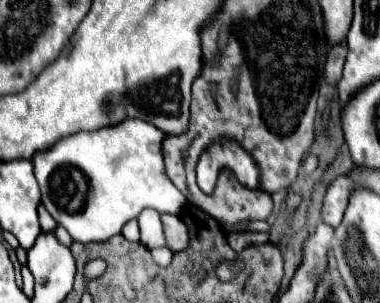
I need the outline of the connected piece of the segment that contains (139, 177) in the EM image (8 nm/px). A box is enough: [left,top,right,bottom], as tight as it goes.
[33,118,187,244]

